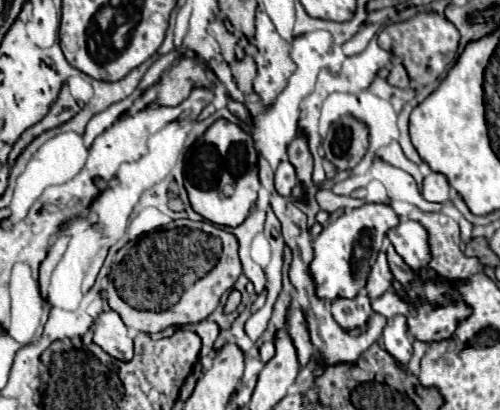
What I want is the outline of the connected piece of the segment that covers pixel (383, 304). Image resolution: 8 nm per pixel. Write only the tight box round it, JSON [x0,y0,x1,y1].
[372,288,415,318]

